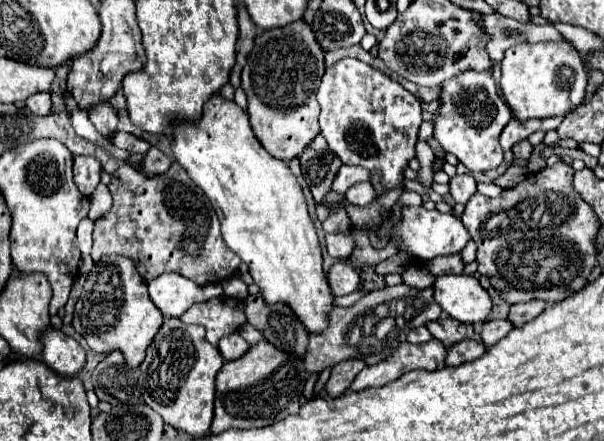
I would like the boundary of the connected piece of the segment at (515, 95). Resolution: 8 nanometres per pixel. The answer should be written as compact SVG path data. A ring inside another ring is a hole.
M554 42L524 44L508 48L502 60L500 90L518 122L568 114L572 106L578 106L584 100L586 84L588 74L584 74L580 58L572 54L572 46L556 46Z

